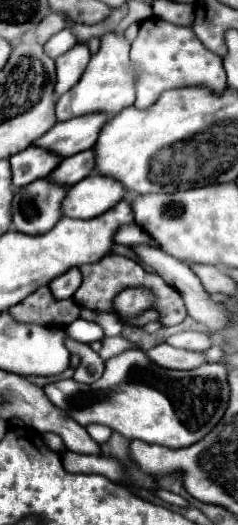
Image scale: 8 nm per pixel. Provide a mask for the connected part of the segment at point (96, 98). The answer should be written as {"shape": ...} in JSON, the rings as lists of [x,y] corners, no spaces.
{"shape":[[[106,32],[104,36],[100,36],[100,50],[90,58],[86,72],[82,74],[82,80],[56,102],[56,120],[66,122],[74,116],[84,116],[92,112],[106,112],[108,116],[116,116],[120,110],[132,106],[136,98],[134,94],[136,72],[128,52],[130,42],[126,40],[124,34]]]}

